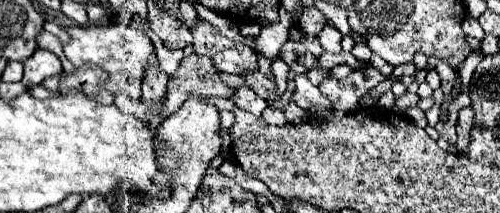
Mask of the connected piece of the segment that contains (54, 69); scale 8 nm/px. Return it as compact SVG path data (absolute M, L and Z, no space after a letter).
M37 49L23 65L25 65L25 75L23 75L21 83L27 87L37 85L43 79L59 75L63 71L59 57L47 49Z

